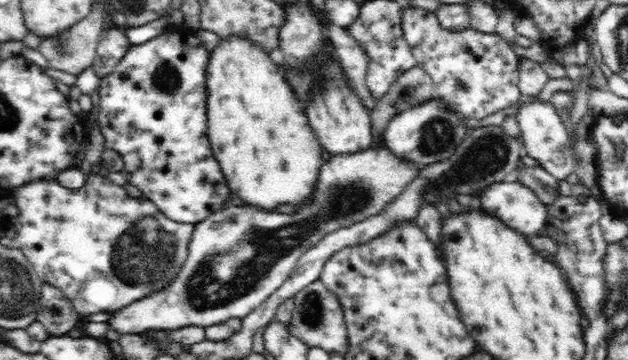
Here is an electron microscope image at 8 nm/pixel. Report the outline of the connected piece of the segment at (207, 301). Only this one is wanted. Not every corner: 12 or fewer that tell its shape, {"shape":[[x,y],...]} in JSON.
{"shape":[[332,154],[294,213],[195,224],[122,334],[242,320],[328,233],[383,212],[427,163]]}

